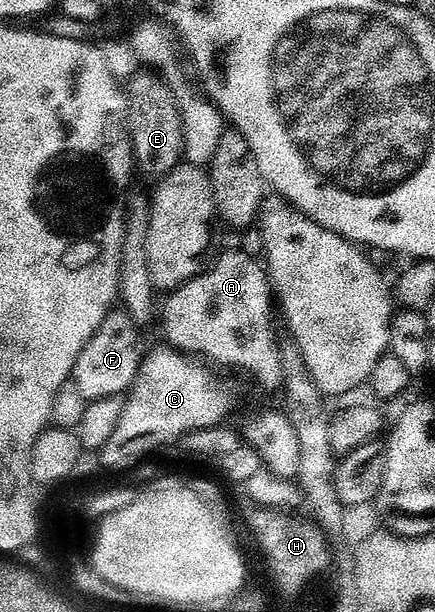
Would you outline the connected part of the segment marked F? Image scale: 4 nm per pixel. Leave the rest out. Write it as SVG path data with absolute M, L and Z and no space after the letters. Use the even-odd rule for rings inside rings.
M112 312L107 319L99 325L99 331L85 344L83 351L77 356L75 369L73 371L73 385L78 390L84 403L90 404L99 402L102 398L119 398L130 391L135 382L135 377L139 375L139 364L141 353L139 354L139 338L135 335L137 326L126 313Z

